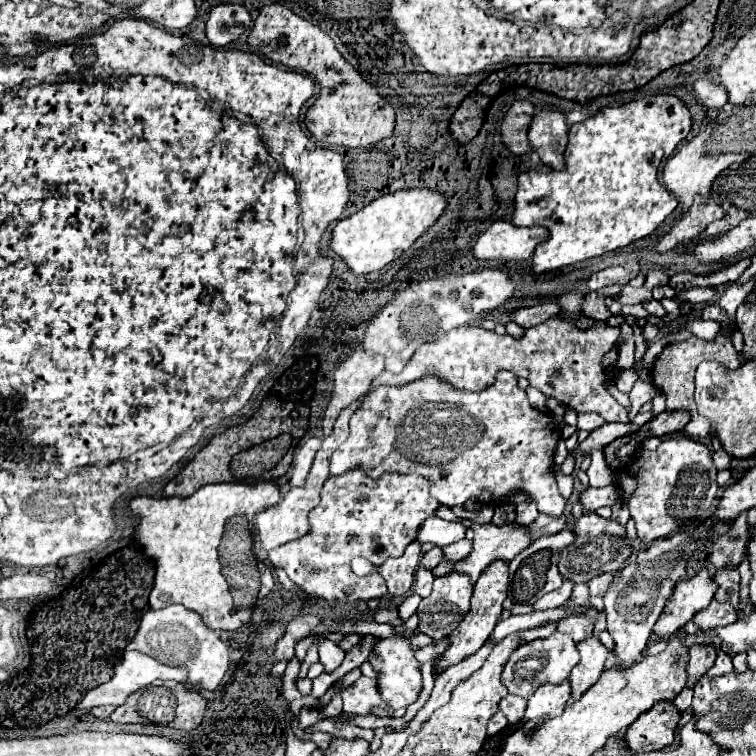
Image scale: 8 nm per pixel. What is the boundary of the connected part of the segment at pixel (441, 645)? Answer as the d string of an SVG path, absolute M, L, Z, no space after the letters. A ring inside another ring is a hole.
M444 638L438 643L432 643L432 645L428 645L422 647L422 649L418 649L416 653L414 653L414 657L416 659L420 659L420 661L436 661L441 655L444 655L444 651L448 649L448 638Z

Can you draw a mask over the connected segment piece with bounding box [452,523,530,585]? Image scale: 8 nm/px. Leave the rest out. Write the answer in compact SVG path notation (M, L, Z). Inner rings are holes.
M470 525L474 531L472 551L466 559L454 563L454 573L468 575L472 585L478 581L480 573L494 561L512 561L528 543L528 529L524 525Z

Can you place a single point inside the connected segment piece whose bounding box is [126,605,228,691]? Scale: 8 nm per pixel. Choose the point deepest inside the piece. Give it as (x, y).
(173, 635)

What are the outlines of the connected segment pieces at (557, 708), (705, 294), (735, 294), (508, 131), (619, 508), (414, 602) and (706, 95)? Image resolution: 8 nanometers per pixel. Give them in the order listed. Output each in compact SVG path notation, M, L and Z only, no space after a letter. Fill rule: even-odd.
M564 679L558 685L552 683L544 683L540 685L534 695L528 699L528 707L524 713L524 719L530 721L534 717L556 717L560 715L560 711L564 711L564 705L570 697L570 681Z
M694 287L694 289L688 289L688 291L678 293L676 301L678 301L678 303L688 301L688 303L696 305L696 303L708 303L714 295L716 295L716 291L714 291L712 287Z
M748 281L748 283L744 283L744 285L732 283L732 285L726 289L726 293L722 295L720 307L726 309L728 315L734 315L736 309L738 309L738 307L746 301L746 297L752 293L752 289L754 289L754 281Z
M516 101L502 121L502 141L514 155L526 155L526 133L534 119L534 105Z
M617 503L611 507L611 518L618 521L622 525L626 525L630 519L630 513L627 506L624 503Z
M413 593L408 596L398 608L398 615L401 620L407 621L413 614L416 613L422 598Z
M698 79L694 83L694 89L696 89L700 101L706 107L712 107L712 109L718 109L720 111L728 103L728 91L722 85L716 85L716 83L706 81L706 79Z

